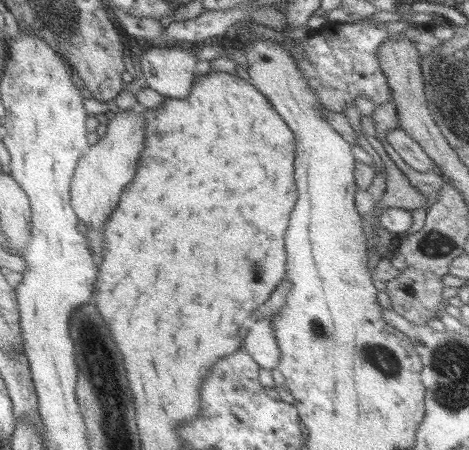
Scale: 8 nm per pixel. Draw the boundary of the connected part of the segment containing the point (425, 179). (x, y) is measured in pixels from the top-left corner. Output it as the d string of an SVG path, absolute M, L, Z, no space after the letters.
M384 140L382 145L388 155L391 157L391 160L395 162L397 168L408 178L410 185L417 188L421 194L426 196L427 198L433 199L439 190L443 188L445 185L445 180L441 176L441 174L435 173L421 173L415 171L415 169L411 169L399 155L391 145L389 145L388 141Z

